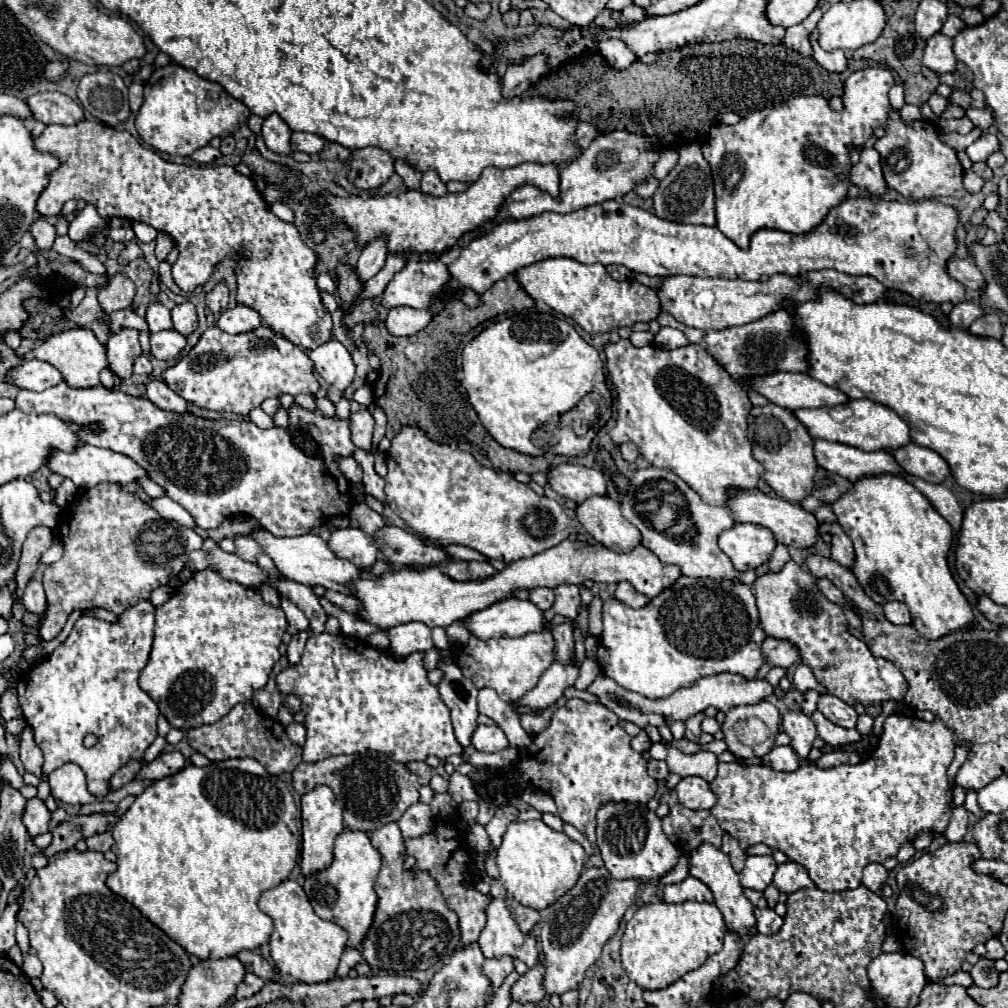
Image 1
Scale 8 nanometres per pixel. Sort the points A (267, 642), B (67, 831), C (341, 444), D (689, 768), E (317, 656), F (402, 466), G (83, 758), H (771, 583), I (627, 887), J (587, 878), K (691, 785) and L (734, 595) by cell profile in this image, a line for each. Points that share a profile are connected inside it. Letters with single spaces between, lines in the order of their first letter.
A
B
C
D
E
F
G
H
I J
K
L

